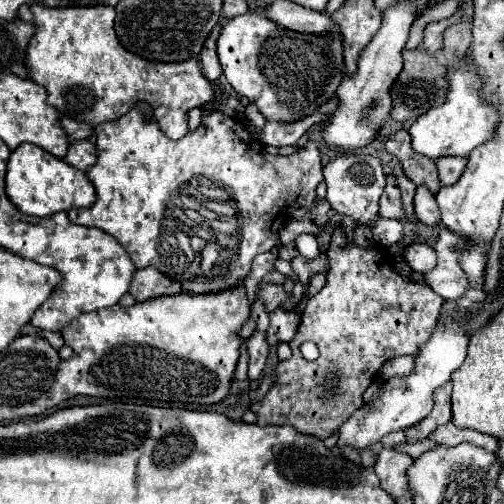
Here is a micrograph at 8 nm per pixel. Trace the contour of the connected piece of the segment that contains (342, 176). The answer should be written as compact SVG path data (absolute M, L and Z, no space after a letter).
M345 154L335 156L323 168L325 184L327 184L327 202L331 208L343 216L353 218L357 224L373 224L379 218L379 198L385 190L385 172L377 158L361 156L361 154Z

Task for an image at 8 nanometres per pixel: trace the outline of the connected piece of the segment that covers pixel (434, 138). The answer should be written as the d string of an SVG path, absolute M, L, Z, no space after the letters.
M463 58L457 70L449 74L449 100L413 122L409 130L413 150L431 160L441 156L469 156L477 144L483 144L489 136L493 136L499 116L491 104L485 104L479 98L479 90L481 78L477 70Z

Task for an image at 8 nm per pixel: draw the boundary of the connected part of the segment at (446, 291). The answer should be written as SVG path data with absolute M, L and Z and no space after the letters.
M441 228L439 240L433 248L437 254L437 266L431 272L423 272L423 280L435 294L443 296L443 300L457 300L467 288L465 274L457 268L457 256L465 252L465 240L453 236L447 228Z

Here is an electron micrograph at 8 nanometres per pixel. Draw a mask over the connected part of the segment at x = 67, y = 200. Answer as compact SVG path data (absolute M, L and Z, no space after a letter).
M21 144L11 152L7 164L5 192L9 200L29 216L53 216L57 212L67 212L71 208L87 208L93 204L93 184L89 184L85 172L69 168L65 160L57 160L53 154L41 150L35 144Z

